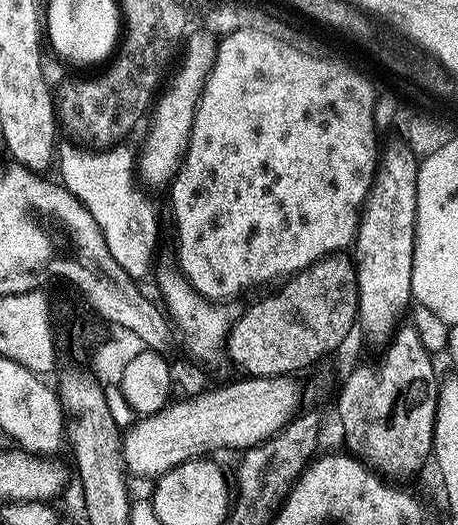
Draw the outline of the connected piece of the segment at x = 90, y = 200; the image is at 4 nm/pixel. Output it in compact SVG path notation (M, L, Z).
M75 147L62 148L59 153L60 180L68 196L73 201L83 203L83 207L91 211L99 231L103 231L107 251L111 251L115 263L119 263L119 267L123 267L129 277L142 279L148 275L149 268L153 265L153 252L157 249L157 217L133 186L134 174L130 162L128 165L124 155L117 152L86 153Z

